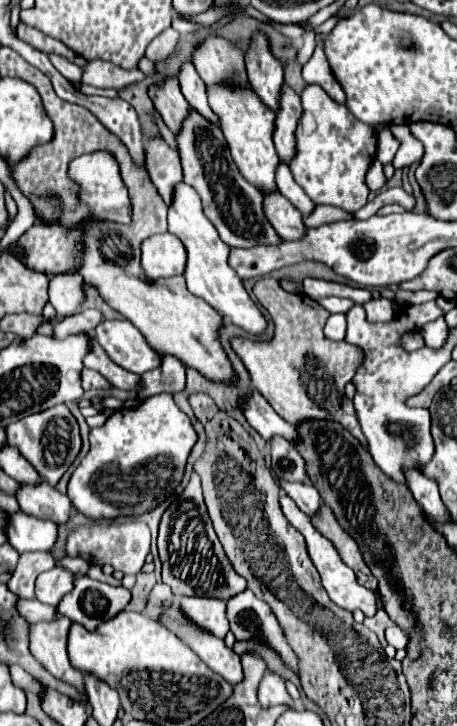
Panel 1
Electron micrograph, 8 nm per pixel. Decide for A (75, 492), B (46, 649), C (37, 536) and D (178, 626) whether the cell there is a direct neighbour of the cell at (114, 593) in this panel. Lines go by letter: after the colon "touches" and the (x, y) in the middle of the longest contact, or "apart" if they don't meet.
A: apart
B: touches (64, 615)
C: apart
D: apart

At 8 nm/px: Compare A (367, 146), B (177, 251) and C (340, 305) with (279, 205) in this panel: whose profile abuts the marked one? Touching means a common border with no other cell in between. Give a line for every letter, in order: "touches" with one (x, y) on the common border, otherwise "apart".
A: apart
B: apart
C: apart

